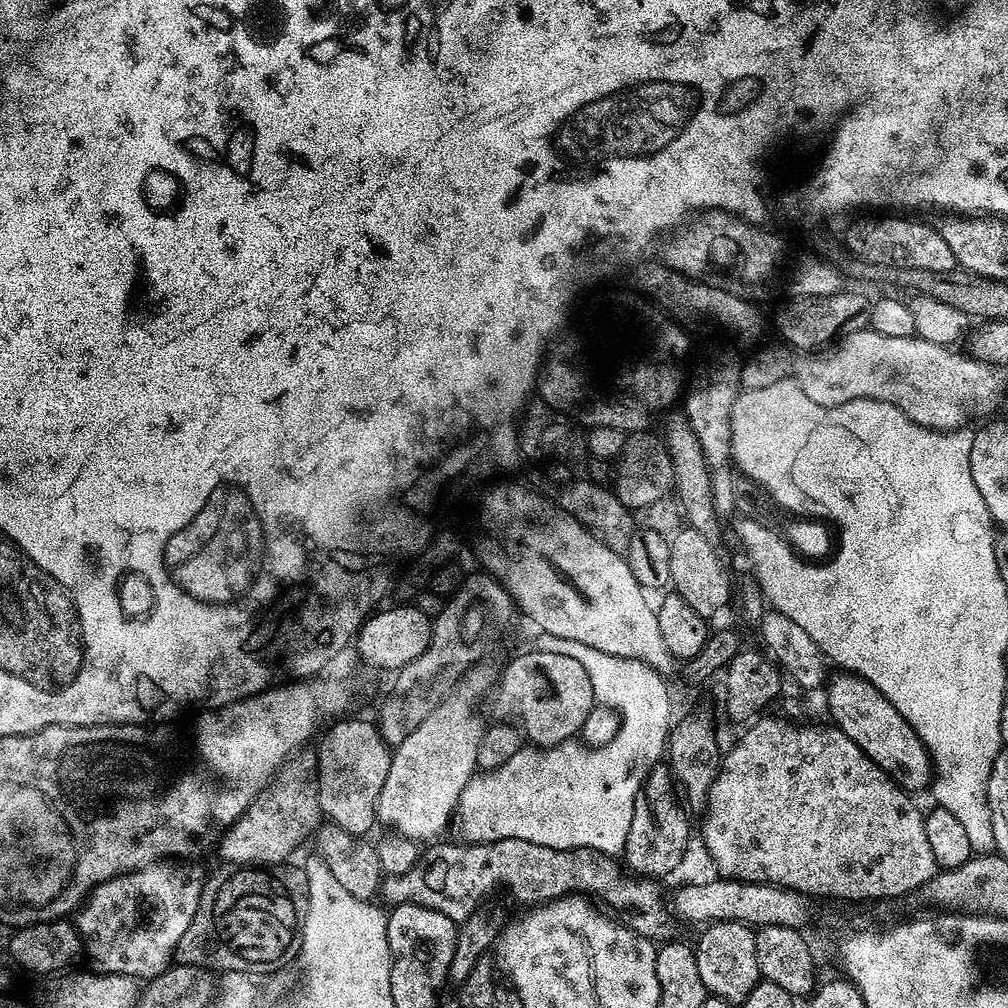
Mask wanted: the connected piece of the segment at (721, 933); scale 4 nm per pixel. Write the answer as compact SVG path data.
M722 920L713 922L703 929L700 941L695 941L696 961L698 970L702 974L704 987L713 996L721 996L734 1006L743 1005L743 1002L756 988L762 979L762 973L756 957L756 932L749 925L740 924L737 920Z

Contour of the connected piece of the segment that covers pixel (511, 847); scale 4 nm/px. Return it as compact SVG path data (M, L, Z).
M506 838L493 844L459 843L441 843L441 848L429 858L425 868L417 867L405 876L393 879L391 883L392 892L397 896L395 899L438 910L438 914L446 914L446 918L459 926L474 915L479 909L476 907L495 888L509 888L518 903L528 904L524 906L539 906L564 896L587 894L625 912L628 927L641 936L656 942L667 937L664 936L668 932L664 925L664 896L656 885L659 883L652 878L637 878L629 874L615 855L595 852L592 848L558 850L518 838Z

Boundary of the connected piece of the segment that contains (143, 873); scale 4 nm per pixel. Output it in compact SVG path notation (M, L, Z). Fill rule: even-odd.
M157 862L147 864L137 872L124 872L113 880L99 884L87 893L88 901L74 917L76 930L80 934L83 951L93 969L106 974L122 974L130 976L137 982L147 982L161 976L167 968L172 967L176 955L176 947L186 934L190 922L194 922L194 914L200 905L200 895L204 893L205 873L191 868L188 862Z

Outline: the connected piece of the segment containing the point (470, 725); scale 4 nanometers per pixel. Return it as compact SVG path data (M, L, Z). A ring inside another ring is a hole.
M468 708L462 709L453 720L433 718L422 722L422 726L418 726L418 730L414 730L414 734L406 738L406 742L395 745L386 786L382 786L382 794L378 798L377 817L381 821L389 820L400 831L397 833L403 839L417 842L436 839L439 841L439 836L447 830L448 823L453 823L462 790L466 790L472 777L477 775L480 746L484 742L485 733L485 726L480 725L479 718Z

